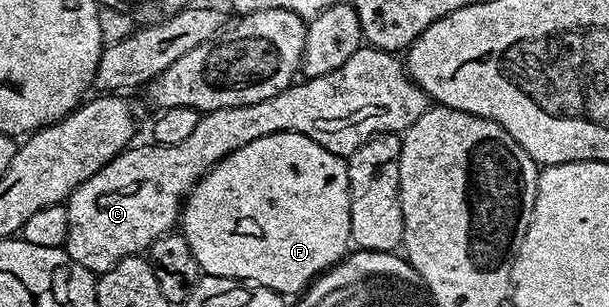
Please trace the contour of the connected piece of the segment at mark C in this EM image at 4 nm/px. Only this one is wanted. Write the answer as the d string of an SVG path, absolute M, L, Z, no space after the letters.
M363 44L335 71L296 81L277 96L269 96L269 100L206 111L197 128L193 128L192 134L181 140L181 144L135 144L122 150L67 199L67 254L77 260L81 268L89 268L98 276L122 258L150 251L162 234L172 233L181 215L173 214L175 222L161 226L167 208L163 206L165 198L157 196L163 192L159 190L159 176L171 176L171 160L183 160L183 146L187 146L187 152L191 146L227 146L229 152L223 152L223 157L217 154L219 162L237 148L261 140L261 136L293 132L309 136L329 152L349 156L374 134L407 130L428 110L429 99L427 93L411 81L406 65L395 58L398 57L390 50L376 50L374 46Z

